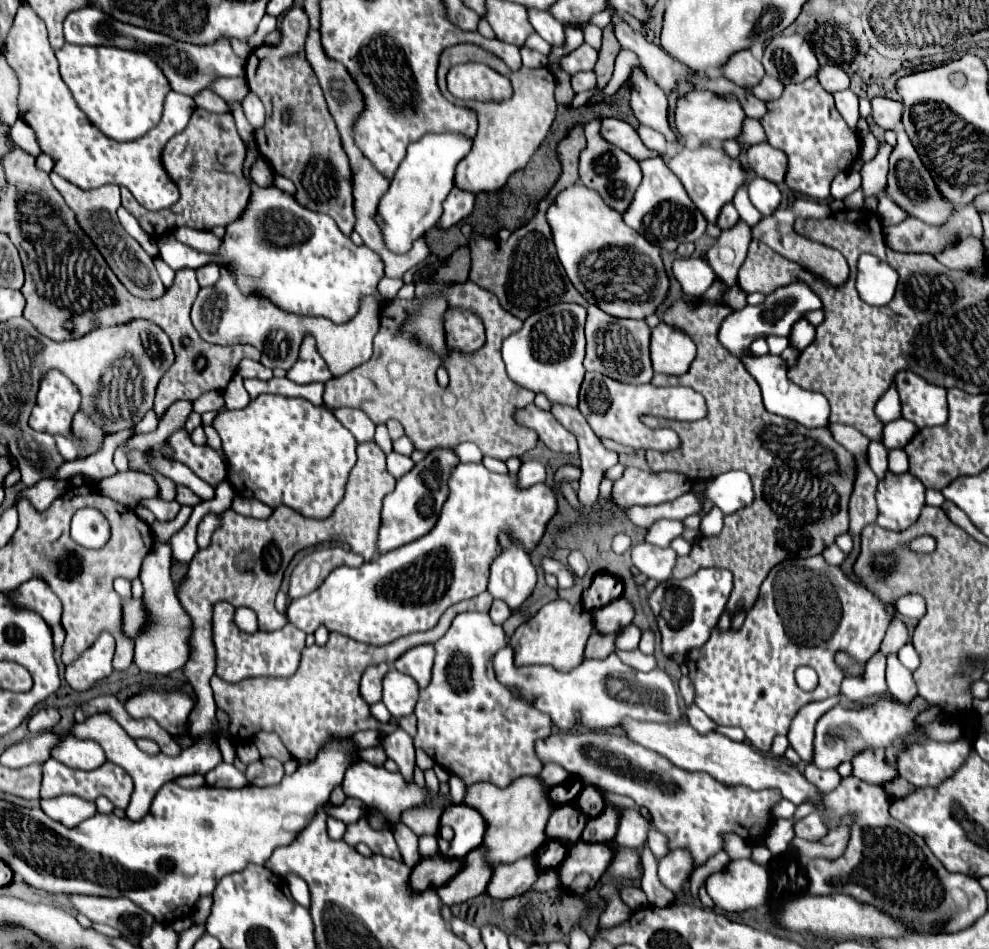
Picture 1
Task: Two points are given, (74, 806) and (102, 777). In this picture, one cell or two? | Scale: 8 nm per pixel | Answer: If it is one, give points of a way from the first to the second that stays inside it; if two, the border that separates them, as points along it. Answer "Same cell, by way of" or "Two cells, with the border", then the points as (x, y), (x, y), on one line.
Two cells, with the border (40, 799), (51, 799), (62, 795), (75, 795), (79, 796), (79, 798), (83, 798), (83, 800), (95, 803)

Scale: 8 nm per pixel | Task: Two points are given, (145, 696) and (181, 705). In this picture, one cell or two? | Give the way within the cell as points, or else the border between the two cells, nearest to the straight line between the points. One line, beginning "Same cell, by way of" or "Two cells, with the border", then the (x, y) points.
Same cell, by way of (163, 699)

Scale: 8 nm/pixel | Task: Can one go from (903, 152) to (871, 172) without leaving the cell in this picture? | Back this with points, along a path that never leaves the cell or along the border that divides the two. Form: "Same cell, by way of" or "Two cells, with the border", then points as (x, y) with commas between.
Two cells, with the border (885, 196), (888, 184), (889, 158), (891, 152), (893, 151), (893, 146)

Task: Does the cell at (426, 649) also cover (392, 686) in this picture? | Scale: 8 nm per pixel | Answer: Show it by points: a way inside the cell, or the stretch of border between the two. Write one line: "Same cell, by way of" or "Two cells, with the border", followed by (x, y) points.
Two cells, with the border (391, 666), (395, 667), (399, 672), (403, 672), (403, 674), (412, 676), (412, 679), (416, 680), (420, 689)

